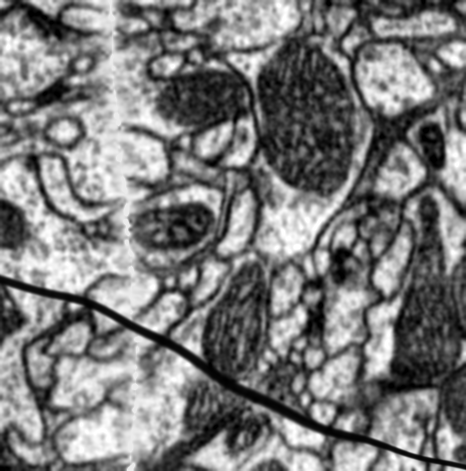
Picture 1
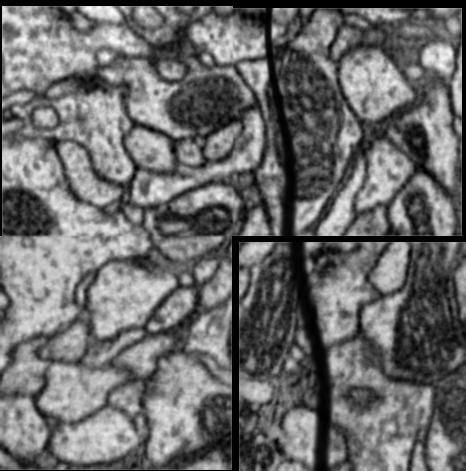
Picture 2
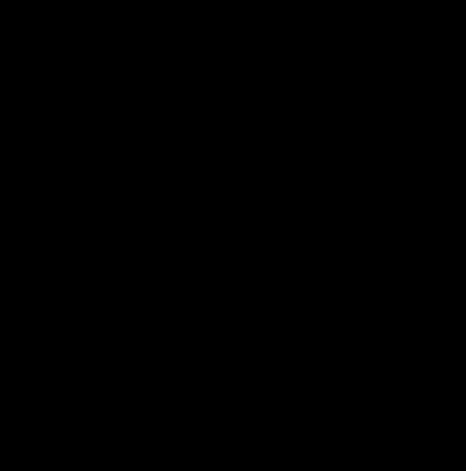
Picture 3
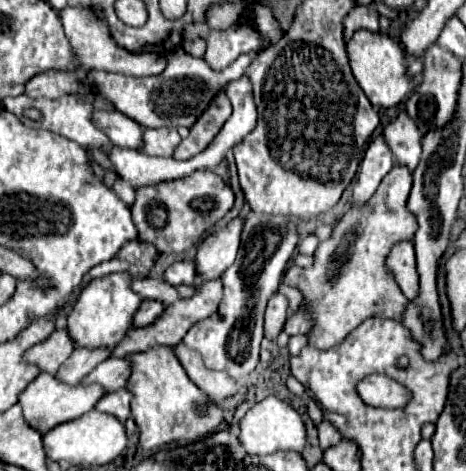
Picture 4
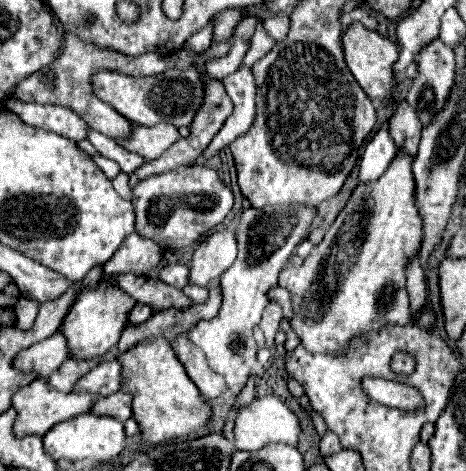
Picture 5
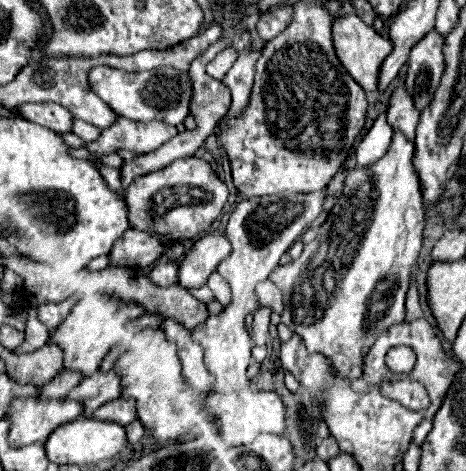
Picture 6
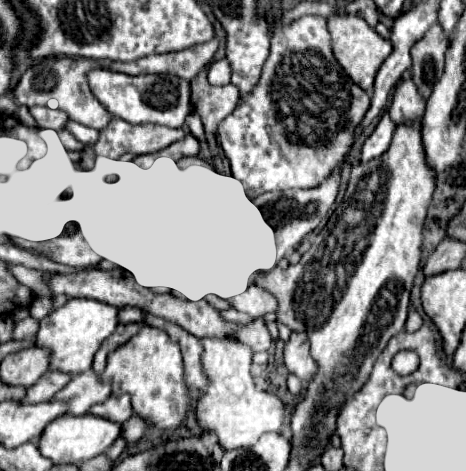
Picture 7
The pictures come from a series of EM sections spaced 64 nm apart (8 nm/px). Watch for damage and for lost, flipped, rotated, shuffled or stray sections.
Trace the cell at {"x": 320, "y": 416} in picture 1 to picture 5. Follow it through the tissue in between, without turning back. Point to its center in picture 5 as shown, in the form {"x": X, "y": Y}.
{"x": 331, "y": 445}

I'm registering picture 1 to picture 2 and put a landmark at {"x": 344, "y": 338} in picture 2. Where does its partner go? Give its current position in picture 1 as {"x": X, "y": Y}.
{"x": 353, "y": 337}

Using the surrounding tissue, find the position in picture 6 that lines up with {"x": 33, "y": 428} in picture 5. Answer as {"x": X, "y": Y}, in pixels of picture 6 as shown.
{"x": 37, "y": 432}

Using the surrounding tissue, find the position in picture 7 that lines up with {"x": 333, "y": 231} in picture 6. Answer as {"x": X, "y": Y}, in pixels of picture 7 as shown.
{"x": 337, "y": 235}

